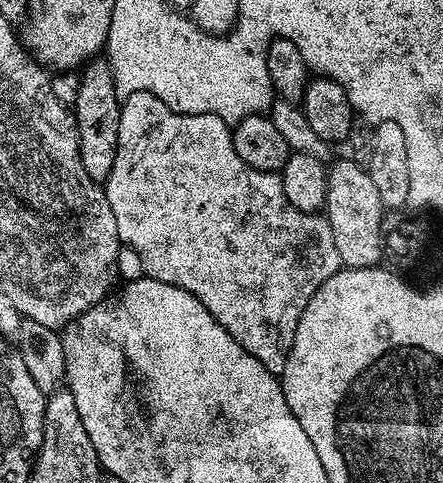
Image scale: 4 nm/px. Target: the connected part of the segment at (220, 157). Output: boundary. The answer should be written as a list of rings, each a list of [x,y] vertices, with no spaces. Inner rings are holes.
[[[137,91],[125,96],[121,105],[120,141],[116,145],[116,161],[112,164],[112,173],[104,184],[108,205],[112,205],[112,213],[116,216],[119,244],[136,249],[143,272],[149,278],[176,285],[195,295],[204,305],[204,309],[208,309],[208,313],[212,313],[212,317],[216,317],[216,321],[220,321],[220,325],[224,325],[224,329],[228,329],[228,333],[236,337],[239,345],[248,349],[248,353],[252,353],[252,357],[256,357],[256,361],[264,365],[264,369],[281,376],[288,361],[288,353],[292,349],[292,341],[296,337],[296,325],[308,301],[312,301],[312,293],[316,293],[316,289],[320,289],[320,285],[324,285],[324,281],[328,281],[328,277],[332,277],[342,267],[340,253],[336,253],[336,240],[332,237],[332,225],[328,225],[325,214],[296,209],[296,205],[292,205],[292,201],[288,201],[284,193],[281,174],[257,171],[252,169],[252,165],[240,161],[240,153],[236,153],[234,148],[231,124],[225,119],[215,115],[181,115],[168,109],[168,105],[160,101],[160,97],[147,91]]]

